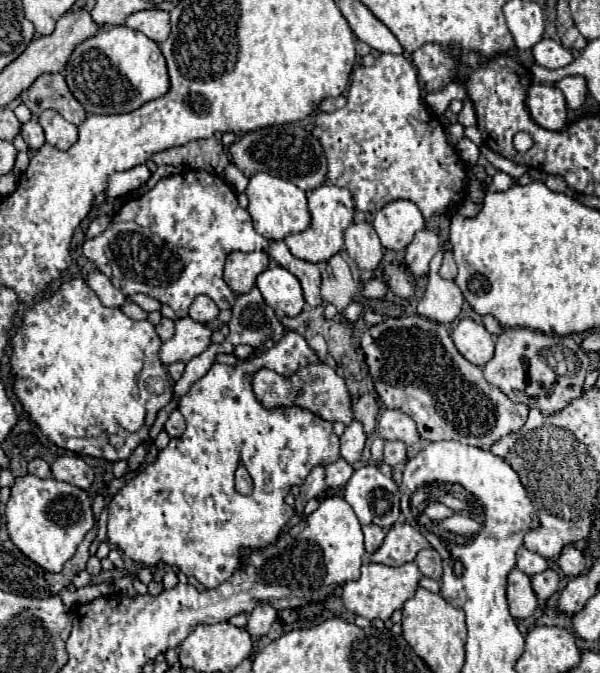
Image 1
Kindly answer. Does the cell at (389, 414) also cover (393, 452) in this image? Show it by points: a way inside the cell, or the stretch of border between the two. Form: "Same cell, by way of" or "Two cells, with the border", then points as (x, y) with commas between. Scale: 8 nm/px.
Two cells, with the border (385, 441), (397, 441), (404, 443), (404, 445), (407, 447), (407, 456), (409, 458)

